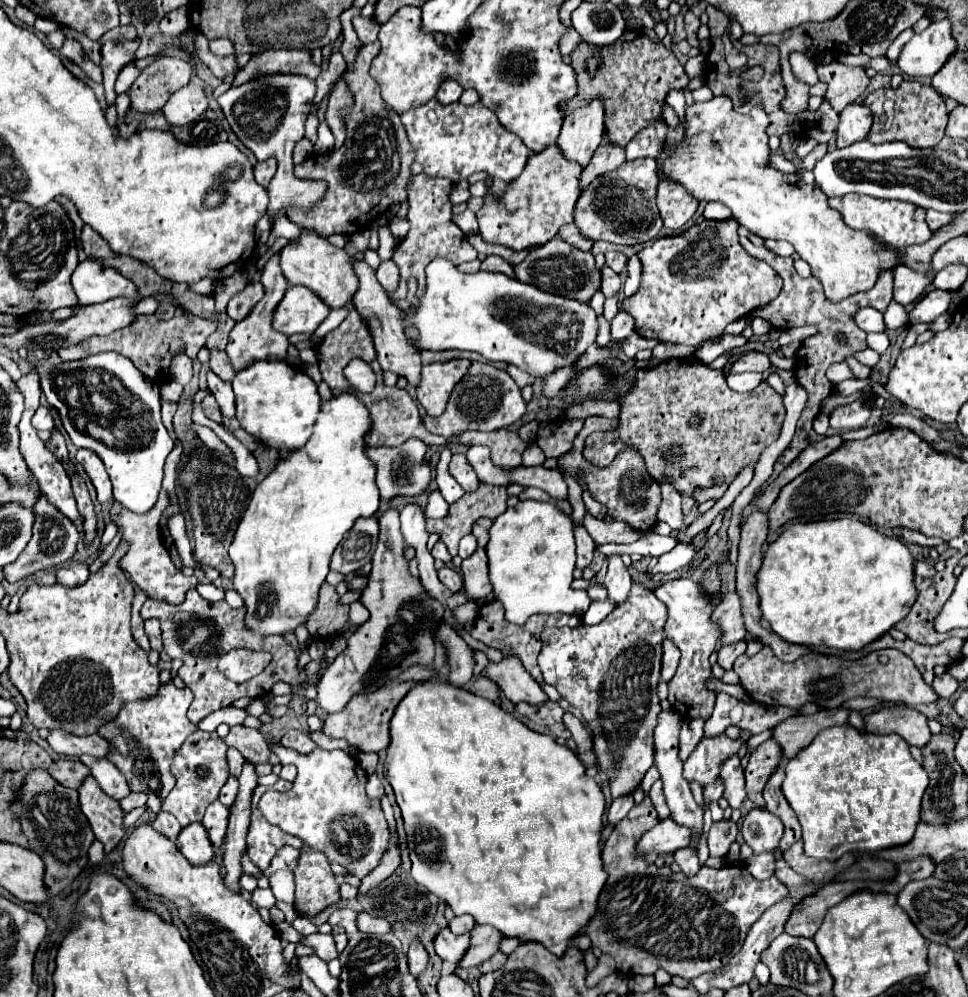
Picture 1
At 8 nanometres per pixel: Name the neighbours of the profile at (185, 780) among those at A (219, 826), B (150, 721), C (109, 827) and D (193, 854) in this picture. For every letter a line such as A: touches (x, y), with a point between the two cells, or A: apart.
A: touches (206, 808)
B: touches (171, 767)
C: apart
D: touches (191, 822)

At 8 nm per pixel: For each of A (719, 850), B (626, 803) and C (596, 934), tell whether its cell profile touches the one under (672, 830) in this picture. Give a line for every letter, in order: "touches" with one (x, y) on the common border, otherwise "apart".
A: apart
B: apart
C: touches (641, 837)

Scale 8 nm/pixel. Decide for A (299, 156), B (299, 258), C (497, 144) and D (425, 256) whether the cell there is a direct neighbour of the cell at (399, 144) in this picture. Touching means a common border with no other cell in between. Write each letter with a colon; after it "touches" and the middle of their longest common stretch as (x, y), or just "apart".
A: touches (304, 160)
B: touches (315, 230)
C: touches (408, 138)
D: touches (407, 187)

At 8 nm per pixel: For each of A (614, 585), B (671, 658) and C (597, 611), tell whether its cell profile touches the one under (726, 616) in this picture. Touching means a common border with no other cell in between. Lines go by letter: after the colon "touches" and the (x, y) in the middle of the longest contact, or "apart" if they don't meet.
A: apart
B: apart
C: apart

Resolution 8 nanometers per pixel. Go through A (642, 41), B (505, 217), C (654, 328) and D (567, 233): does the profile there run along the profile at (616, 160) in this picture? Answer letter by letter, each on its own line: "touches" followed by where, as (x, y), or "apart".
A: touches (613, 144)
B: touches (579, 181)
C: apart
D: apart

